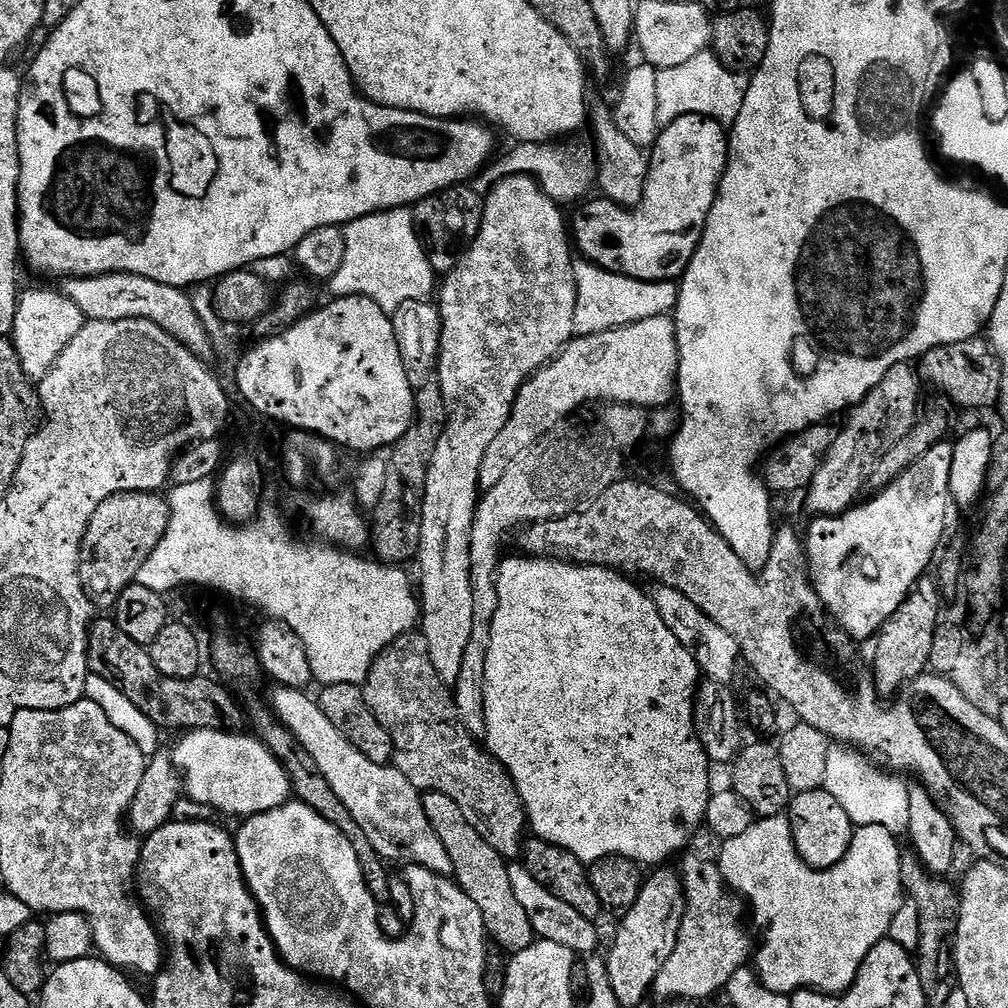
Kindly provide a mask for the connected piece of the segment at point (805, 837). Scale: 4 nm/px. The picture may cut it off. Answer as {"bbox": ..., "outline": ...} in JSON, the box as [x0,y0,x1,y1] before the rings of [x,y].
{"bbox":[786,788,854,870],"outline":[[[815,788],[809,792],[798,792],[793,795],[786,815],[792,827],[792,837],[796,852],[810,868],[823,870],[833,868],[850,850],[854,825],[850,814],[842,810],[838,798],[824,788]]]}

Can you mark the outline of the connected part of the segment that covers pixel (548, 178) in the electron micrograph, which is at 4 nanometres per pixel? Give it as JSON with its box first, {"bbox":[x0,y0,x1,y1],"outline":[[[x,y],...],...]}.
{"bbox":[470,142,595,203],"outline":[[[552,142],[546,144],[517,143],[514,146],[516,148],[500,159],[497,157],[484,170],[474,176],[470,182],[470,187],[483,198],[491,192],[496,183],[506,177],[530,176],[539,183],[543,192],[556,203],[572,202],[582,197],[590,186],[595,185],[595,153],[588,150],[588,152],[580,154],[562,145]]]}

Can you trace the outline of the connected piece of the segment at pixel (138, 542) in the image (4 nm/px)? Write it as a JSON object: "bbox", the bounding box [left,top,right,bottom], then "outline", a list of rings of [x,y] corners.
{"bbox":[80,492,169,609],"outline":[[[119,492],[94,510],[82,538],[80,577],[85,594],[97,609],[115,609],[122,590],[134,583],[142,562],[162,542],[169,511],[167,499],[154,492]]]}

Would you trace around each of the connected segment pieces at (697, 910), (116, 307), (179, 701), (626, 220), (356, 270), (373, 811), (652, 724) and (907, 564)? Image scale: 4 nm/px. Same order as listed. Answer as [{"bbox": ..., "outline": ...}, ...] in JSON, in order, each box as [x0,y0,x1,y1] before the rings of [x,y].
[{"bbox":[654,856,754,1002],"outline":[[[696,856],[683,857],[684,865],[678,868],[682,877],[685,898],[685,914],[681,920],[674,952],[658,974],[654,992],[664,1002],[691,1000],[699,1002],[703,996],[712,996],[716,991],[727,989],[730,978],[739,968],[745,967],[754,956],[754,936],[744,925],[746,908],[724,883],[719,863],[699,860]]]},{"bbox":[62,272,214,358],"outline":[[[108,272],[104,276],[73,276],[63,281],[62,293],[82,310],[88,320],[149,320],[178,342],[182,342],[195,356],[208,358],[214,351],[212,340],[202,318],[192,305],[189,293],[183,288],[154,282],[154,278],[142,278],[138,274]]]},{"bbox":[88,618,245,732],"outline":[[[96,618],[88,625],[88,670],[91,675],[106,678],[110,686],[122,690],[122,694],[126,694],[126,698],[130,698],[130,702],[134,702],[134,706],[138,706],[138,710],[142,710],[142,714],[161,730],[240,732],[243,724],[245,727],[245,709],[240,709],[239,702],[228,693],[231,691],[223,683],[207,680],[204,674],[192,680],[167,680],[158,666],[154,666],[147,647],[122,634],[115,619]]]},{"bbox":[570,114,728,284],"outline":[[[686,114],[663,125],[655,144],[650,148],[646,190],[639,206],[623,208],[603,198],[590,201],[570,220],[570,236],[575,251],[604,271],[629,276],[631,280],[643,280],[646,284],[679,281],[698,250],[706,218],[716,201],[720,179],[724,177],[724,168],[728,165],[728,137],[725,125],[709,116]]]},{"bbox":[330,208,438,313],"outline":[[[394,208],[386,212],[375,212],[369,216],[363,216],[357,220],[350,221],[349,224],[343,229],[344,242],[345,242],[345,254],[342,257],[342,266],[338,266],[338,274],[334,274],[330,281],[330,287],[332,287],[331,295],[339,298],[341,296],[365,296],[370,298],[374,302],[378,302],[378,306],[382,306],[382,310],[386,313],[393,313],[398,310],[398,306],[402,306],[402,302],[414,302],[415,300],[428,300],[429,297],[437,291],[438,288],[438,276],[437,273],[432,271],[430,262],[426,258],[426,254],[422,250],[420,245],[420,239],[416,237],[416,227],[412,221],[412,213],[408,208]]]},{"bbox":[270,688,452,876],"outline":[[[298,688],[275,689],[270,707],[298,738],[298,742],[314,758],[314,766],[330,782],[330,790],[338,794],[338,799],[346,810],[354,817],[354,822],[362,826],[366,838],[370,838],[370,846],[378,850],[385,862],[405,860],[405,865],[417,864],[439,876],[452,876],[450,854],[446,854],[446,846],[442,846],[442,838],[434,834],[434,826],[430,826],[430,818],[426,818],[426,810],[422,793],[414,787],[394,766],[370,762],[366,754],[358,754],[350,742],[346,742],[341,732],[322,714],[319,703],[307,695],[307,691]]]},{"bbox":[484,554,714,866],"outline":[[[515,554],[509,558],[501,559],[500,568],[496,571],[496,585],[498,586],[498,610],[492,619],[492,632],[488,635],[488,653],[486,654],[486,678],[484,679],[484,697],[486,698],[486,747],[493,756],[499,759],[500,765],[510,774],[514,782],[516,792],[520,795],[520,801],[524,804],[524,815],[529,829],[532,828],[537,837],[551,844],[557,844],[559,848],[565,848],[567,852],[572,852],[579,860],[583,860],[585,865],[591,866],[596,861],[607,856],[625,856],[636,861],[641,866],[663,865],[667,856],[672,856],[675,852],[683,853],[688,843],[692,840],[692,835],[704,824],[704,815],[708,809],[708,798],[713,791],[714,785],[708,777],[708,768],[710,761],[702,742],[696,736],[696,723],[692,717],[692,706],[696,698],[696,686],[701,679],[702,673],[700,667],[696,665],[696,659],[692,657],[692,652],[678,638],[674,638],[674,633],[666,622],[662,622],[662,614],[656,608],[651,595],[643,592],[636,584],[631,584],[627,575],[621,574],[611,568],[596,568],[593,564],[569,564],[563,560],[555,558],[533,558],[523,554]]]},{"bbox":[806,443,952,642],"outline":[[[951,443],[935,444],[896,481],[879,489],[873,495],[876,496],[873,500],[865,499],[839,516],[817,516],[811,521],[813,524],[808,528],[808,536],[806,532],[806,555],[812,587],[819,594],[829,616],[852,637],[853,641],[861,642],[860,640],[866,639],[867,636],[875,637],[886,618],[890,618],[890,614],[894,614],[894,610],[902,606],[902,602],[911,594],[912,587],[927,573],[924,571],[933,567],[938,549],[945,539],[944,527],[948,524],[948,504],[950,505],[952,494],[952,450]]]}]

